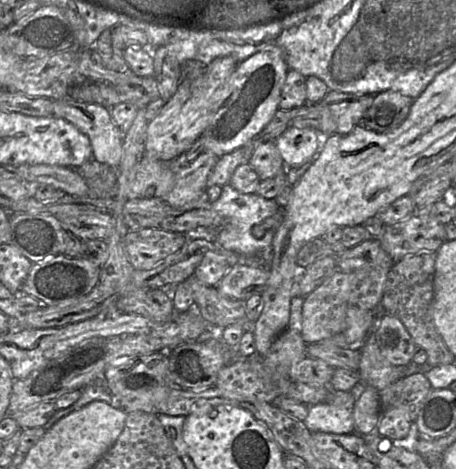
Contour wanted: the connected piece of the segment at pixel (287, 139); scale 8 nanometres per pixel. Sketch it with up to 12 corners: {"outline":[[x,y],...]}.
{"outline":[[288,127],[274,142],[286,168],[322,150],[313,128]]}

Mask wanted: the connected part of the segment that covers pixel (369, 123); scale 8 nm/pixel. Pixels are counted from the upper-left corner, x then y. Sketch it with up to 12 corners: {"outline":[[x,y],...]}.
{"outline":[[386,90],[373,96],[359,124],[375,132],[399,126],[414,99]]}

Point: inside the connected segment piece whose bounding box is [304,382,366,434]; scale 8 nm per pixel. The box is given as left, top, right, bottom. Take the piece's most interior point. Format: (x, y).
(335, 415)

